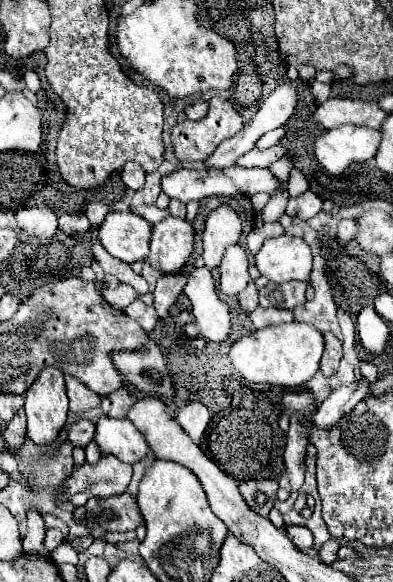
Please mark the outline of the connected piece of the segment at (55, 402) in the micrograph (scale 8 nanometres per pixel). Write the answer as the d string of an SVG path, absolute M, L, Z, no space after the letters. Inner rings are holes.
M46 366L24 394L28 416L26 434L36 444L52 444L66 422L68 400L64 376L58 368Z

